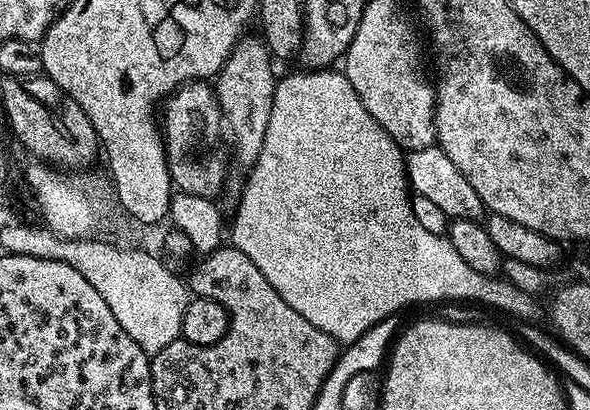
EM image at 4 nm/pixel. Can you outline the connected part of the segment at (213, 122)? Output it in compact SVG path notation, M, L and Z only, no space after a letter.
M205 80L187 82L168 95L163 105L165 107L159 110L159 133L165 143L170 183L182 194L216 199L222 193L227 177L225 154L221 151L223 119L214 87Z

